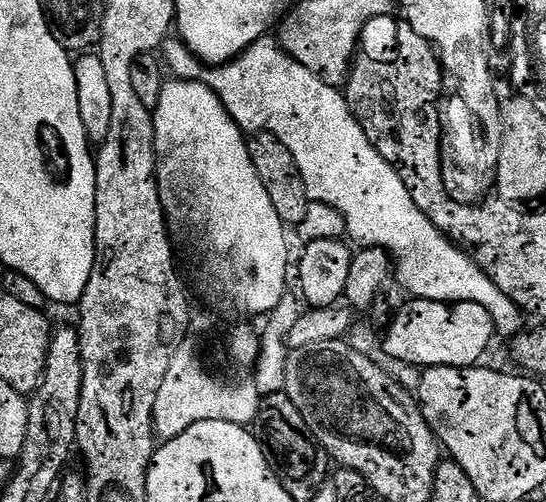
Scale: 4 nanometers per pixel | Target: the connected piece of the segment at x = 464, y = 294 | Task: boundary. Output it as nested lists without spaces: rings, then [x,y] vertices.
[[[271,35],[259,37],[253,44],[249,46],[243,53],[239,54],[234,60],[227,62],[224,65],[208,66],[202,64],[201,60],[195,56],[186,44],[180,38],[169,37],[161,46],[161,57],[168,69],[168,72],[176,79],[181,81],[199,81],[205,83],[207,87],[214,91],[221,99],[221,103],[225,103],[225,107],[229,111],[229,115],[244,134],[250,135],[253,133],[272,133],[277,135],[277,139],[281,139],[281,143],[285,143],[285,147],[289,147],[289,151],[293,155],[293,159],[297,163],[297,167],[301,171],[301,179],[307,188],[307,200],[311,203],[320,205],[328,205],[333,207],[345,219],[345,227],[347,228],[347,237],[352,242],[360,241],[358,244],[363,247],[372,249],[382,249],[393,262],[393,277],[394,280],[399,280],[401,288],[407,292],[412,298],[420,297],[421,299],[429,299],[430,301],[468,301],[469,303],[481,303],[481,307],[485,307],[485,311],[489,311],[489,315],[493,315],[493,323],[495,324],[496,334],[514,335],[524,328],[525,318],[524,310],[520,309],[519,305],[513,299],[509,299],[509,295],[505,295],[505,291],[501,291],[501,287],[497,287],[497,283],[493,283],[493,279],[489,279],[489,275],[485,275],[485,271],[477,262],[470,252],[464,251],[456,242],[452,241],[447,234],[442,233],[428,217],[423,214],[421,207],[417,207],[417,203],[413,203],[413,195],[409,195],[409,187],[405,187],[405,183],[401,183],[401,175],[397,175],[397,171],[385,159],[381,159],[379,152],[369,143],[369,135],[365,135],[365,131],[361,127],[361,123],[357,123],[357,119],[353,115],[353,111],[349,107],[346,96],[338,88],[329,86],[323,83],[319,77],[313,75],[309,69],[303,67],[301,63],[288,55],[281,48],[279,41]]]

